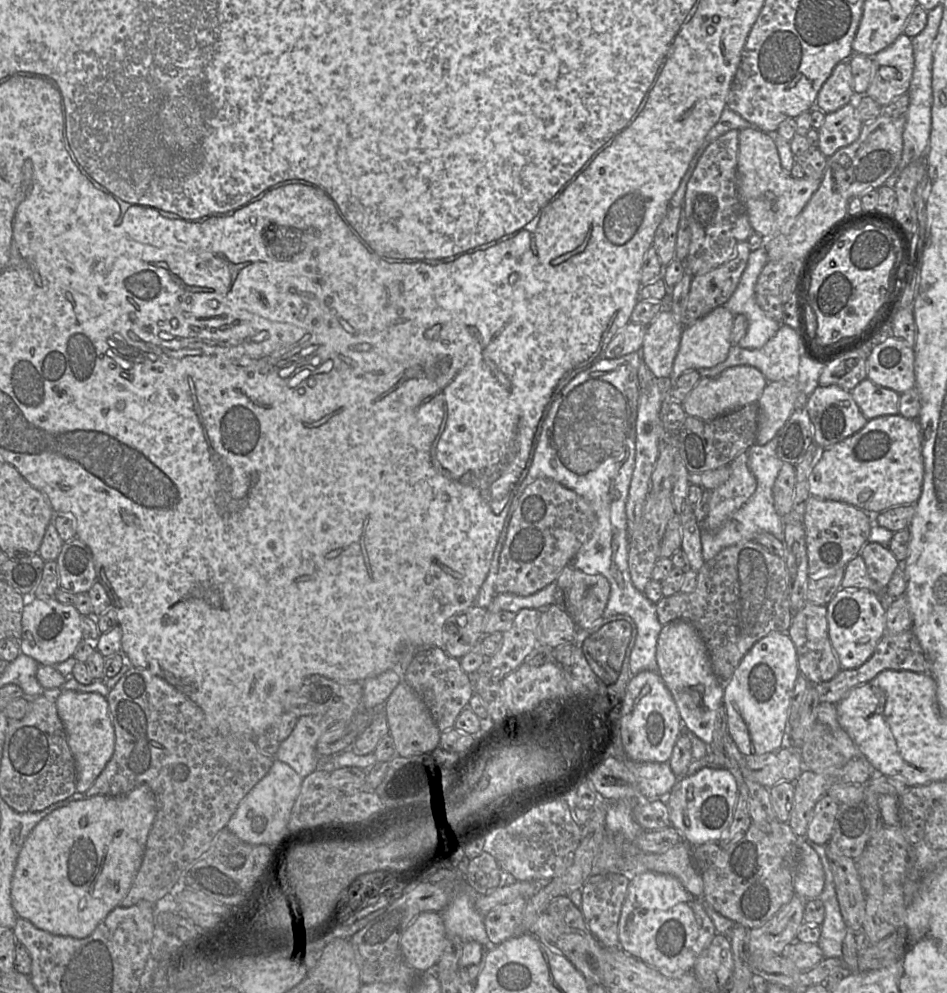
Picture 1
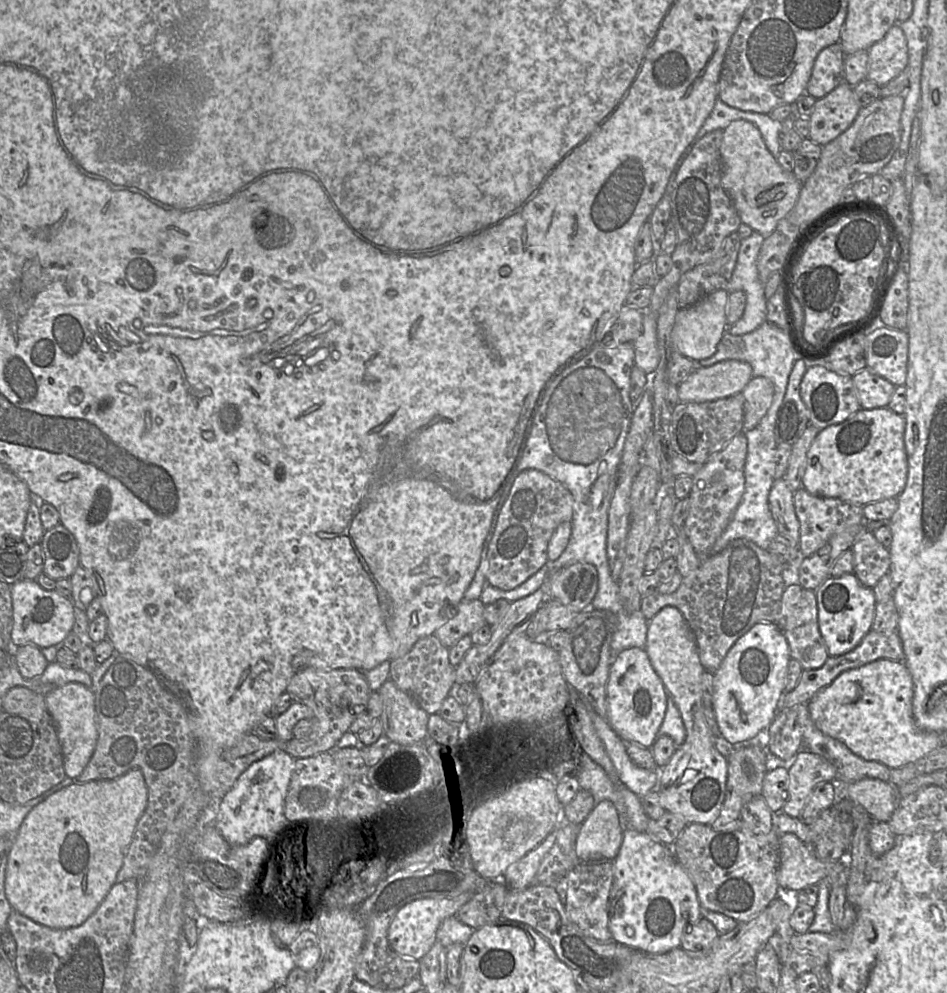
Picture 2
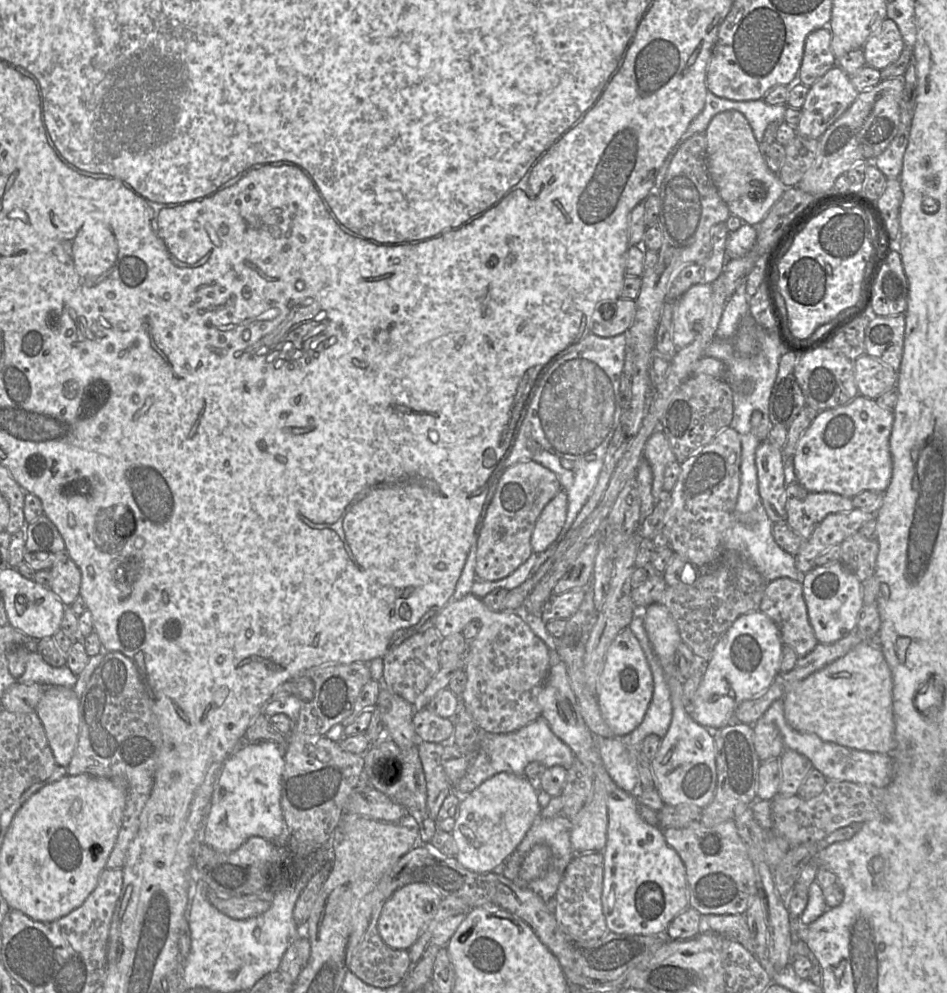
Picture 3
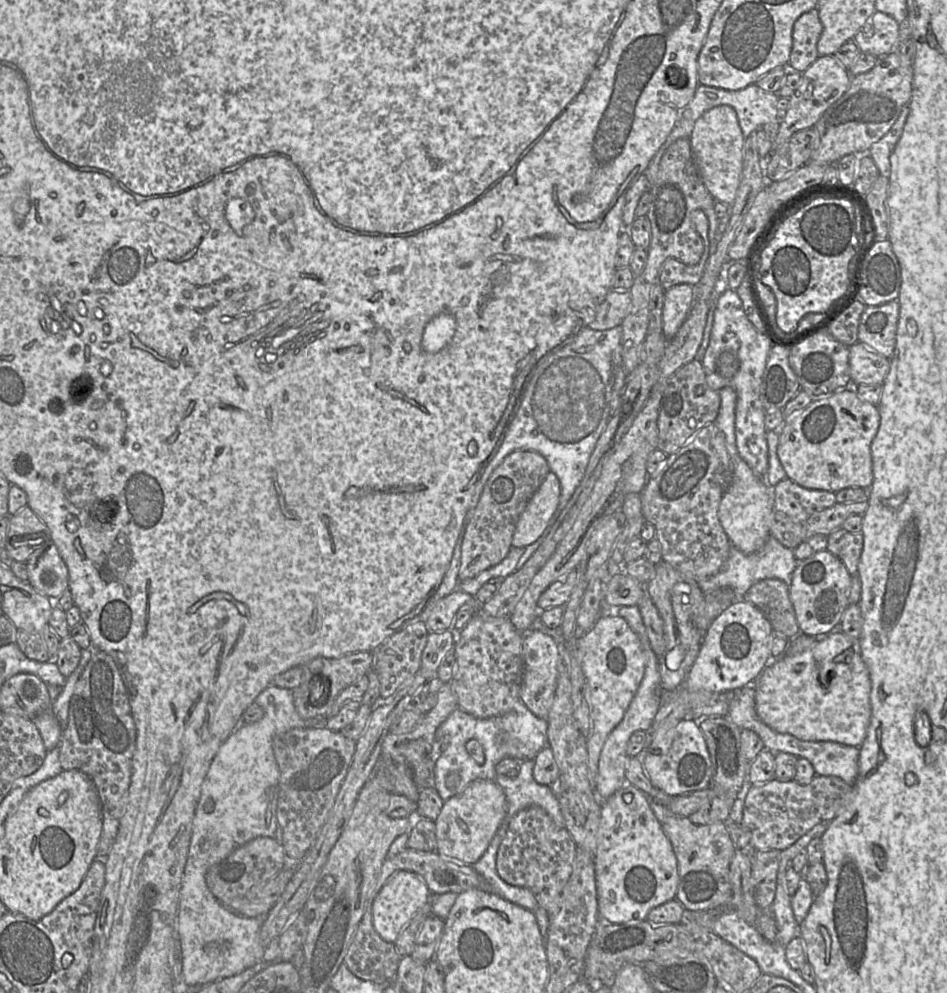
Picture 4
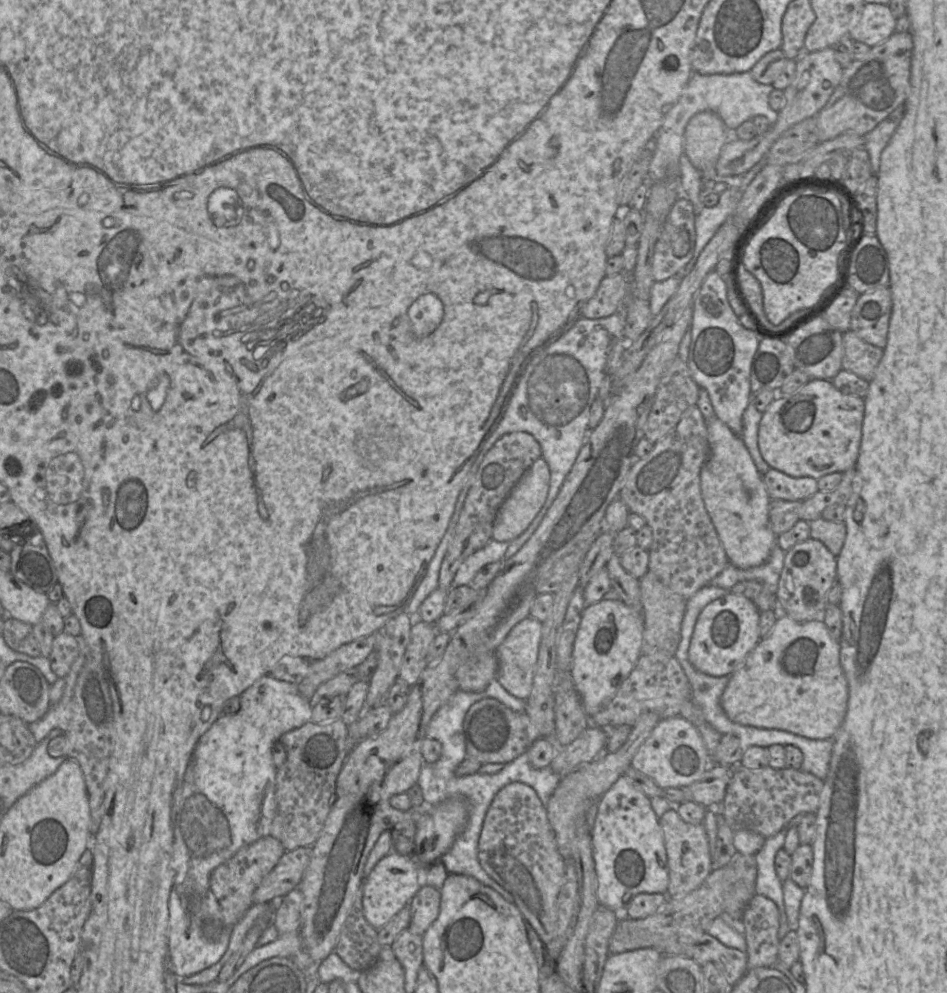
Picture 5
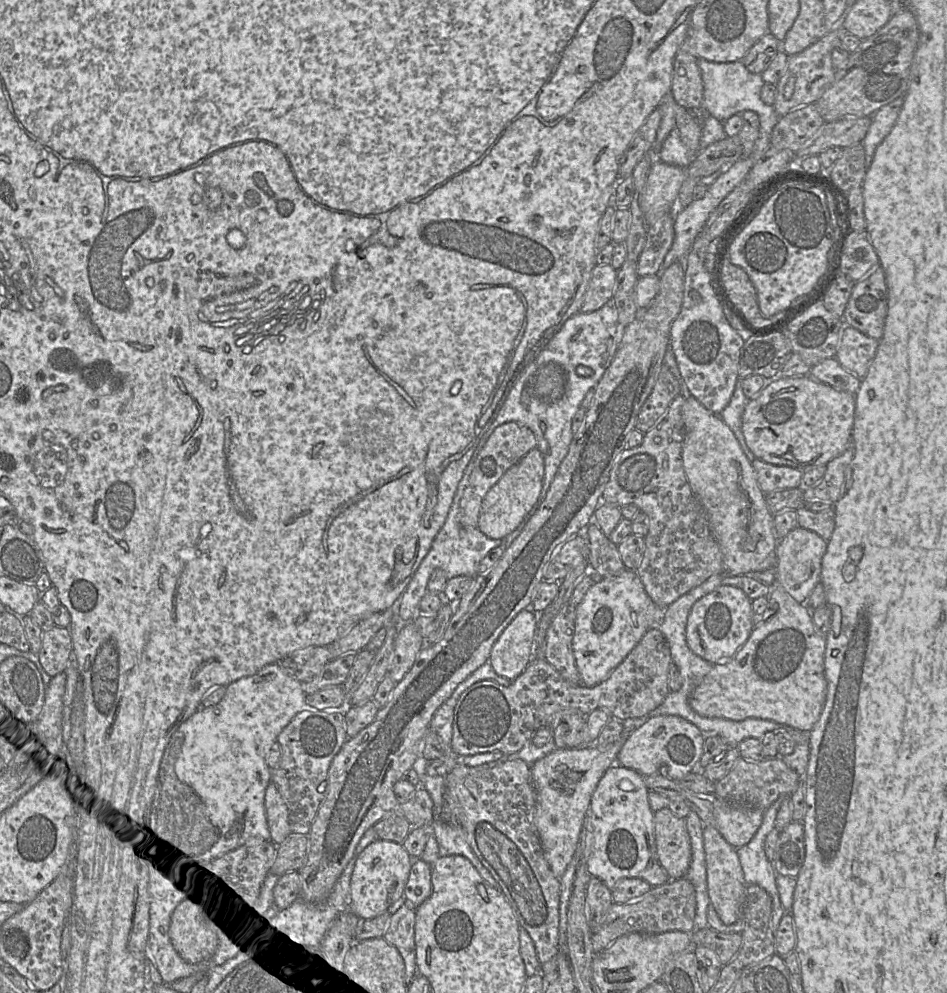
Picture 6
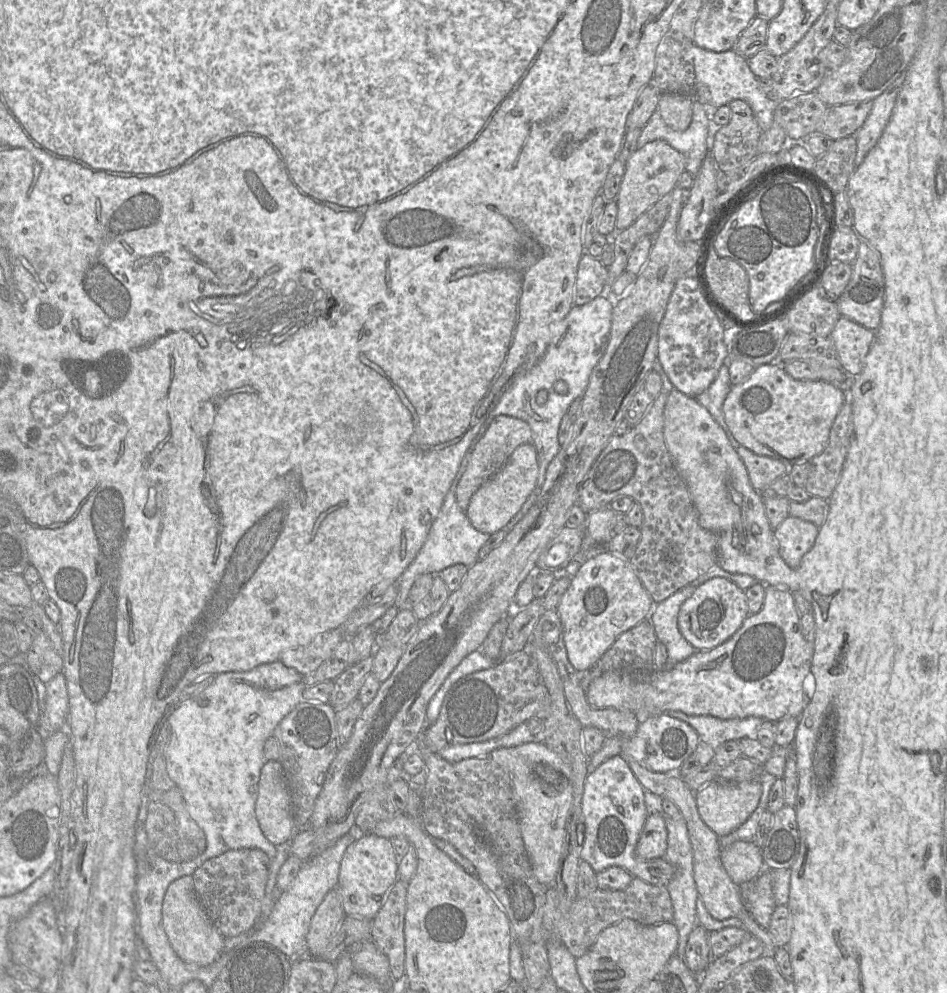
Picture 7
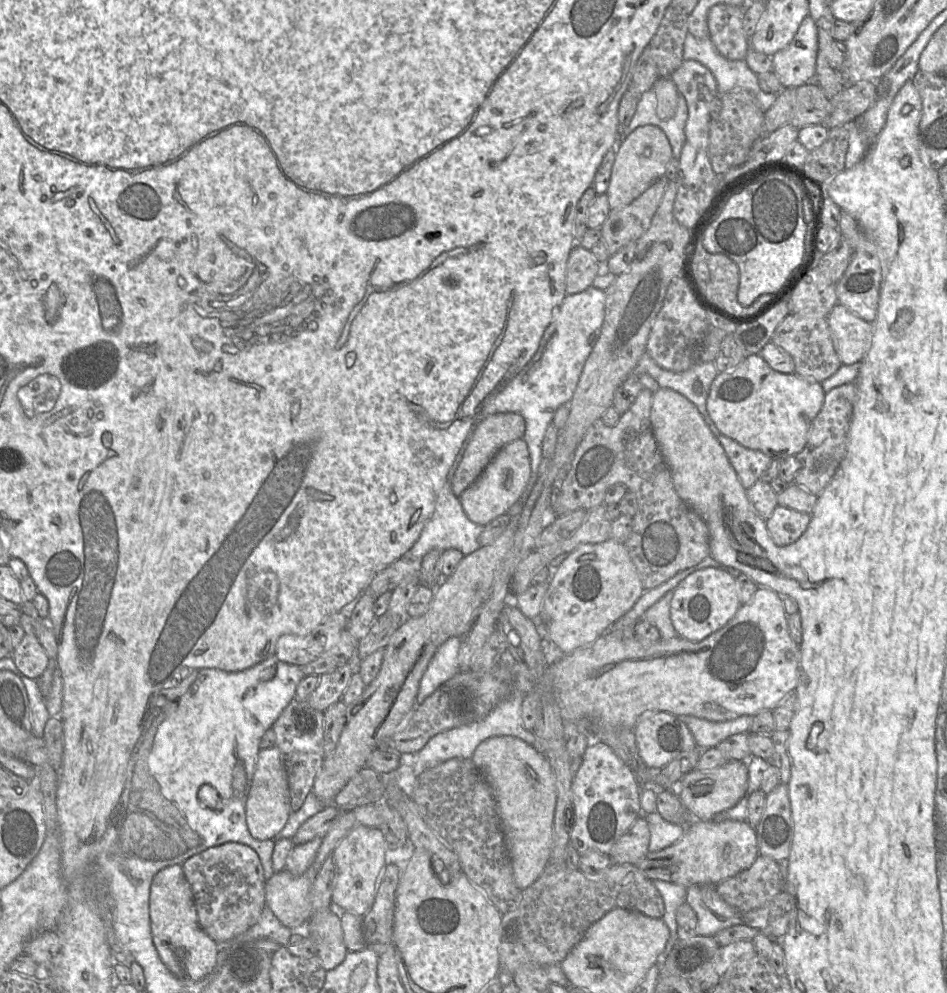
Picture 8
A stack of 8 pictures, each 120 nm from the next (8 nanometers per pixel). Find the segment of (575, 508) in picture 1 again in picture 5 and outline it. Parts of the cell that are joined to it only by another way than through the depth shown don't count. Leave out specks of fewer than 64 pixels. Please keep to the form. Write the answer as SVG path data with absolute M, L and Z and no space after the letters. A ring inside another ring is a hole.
M522 431L502 436L485 452L472 478L453 539L442 560L438 589L449 590L460 564L493 540L493 525L500 506L527 469L541 457L542 450L538 441L531 434Z

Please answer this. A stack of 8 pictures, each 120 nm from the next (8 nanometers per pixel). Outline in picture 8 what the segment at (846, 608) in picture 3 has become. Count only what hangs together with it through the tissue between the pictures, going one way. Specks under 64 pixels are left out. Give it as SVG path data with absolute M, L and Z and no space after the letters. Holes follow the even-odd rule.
M776 506L766 520L766 526L774 543L786 546L796 542L806 531L811 515L794 509Z

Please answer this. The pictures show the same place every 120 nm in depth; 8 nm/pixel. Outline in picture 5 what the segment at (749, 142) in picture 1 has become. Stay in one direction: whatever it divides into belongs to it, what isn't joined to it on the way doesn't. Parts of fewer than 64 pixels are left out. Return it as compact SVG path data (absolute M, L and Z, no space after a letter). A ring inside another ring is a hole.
M712 111L694 115L684 134L684 152L704 181L717 178L715 166L722 147L738 140L735 130L729 129L723 120Z

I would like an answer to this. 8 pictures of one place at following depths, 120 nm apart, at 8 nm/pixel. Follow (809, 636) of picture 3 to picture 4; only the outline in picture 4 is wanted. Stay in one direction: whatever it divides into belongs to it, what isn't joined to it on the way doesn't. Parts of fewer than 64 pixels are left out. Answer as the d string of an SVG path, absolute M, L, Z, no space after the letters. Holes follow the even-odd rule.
M775 578L761 580L746 591L742 600L760 609L772 628L782 632L789 641L803 634L785 582Z

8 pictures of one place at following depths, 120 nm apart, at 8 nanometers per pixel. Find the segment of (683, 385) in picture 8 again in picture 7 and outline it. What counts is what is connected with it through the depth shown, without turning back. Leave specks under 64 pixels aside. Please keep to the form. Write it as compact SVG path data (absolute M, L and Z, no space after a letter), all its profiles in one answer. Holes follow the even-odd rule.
M722 365L717 377L707 390L699 394L695 399L705 407L720 427L730 431L724 418L723 403L731 389L729 370L727 365Z

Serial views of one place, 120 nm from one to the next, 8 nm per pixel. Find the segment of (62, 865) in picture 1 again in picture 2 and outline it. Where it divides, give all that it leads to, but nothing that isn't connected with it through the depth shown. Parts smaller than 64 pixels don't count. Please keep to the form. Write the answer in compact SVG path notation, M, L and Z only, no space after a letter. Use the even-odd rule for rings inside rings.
M135 769L112 780L68 785L35 805L23 820L8 856L4 887L13 911L52 929L67 929L83 924L116 883L147 800L143 774Z

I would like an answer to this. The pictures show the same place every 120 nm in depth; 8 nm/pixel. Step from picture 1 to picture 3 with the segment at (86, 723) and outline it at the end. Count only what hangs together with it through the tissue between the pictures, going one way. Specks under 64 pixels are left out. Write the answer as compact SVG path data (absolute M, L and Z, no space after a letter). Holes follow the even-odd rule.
M54 686L36 706L56 764L67 767L73 757L79 734L79 697L73 689Z

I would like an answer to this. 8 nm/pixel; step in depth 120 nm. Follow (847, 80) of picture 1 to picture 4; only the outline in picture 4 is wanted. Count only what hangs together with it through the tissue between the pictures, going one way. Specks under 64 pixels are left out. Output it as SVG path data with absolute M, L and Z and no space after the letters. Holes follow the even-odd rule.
M816 9L802 14L794 23L792 49L788 62L789 69L803 73L820 56L817 43L823 25Z

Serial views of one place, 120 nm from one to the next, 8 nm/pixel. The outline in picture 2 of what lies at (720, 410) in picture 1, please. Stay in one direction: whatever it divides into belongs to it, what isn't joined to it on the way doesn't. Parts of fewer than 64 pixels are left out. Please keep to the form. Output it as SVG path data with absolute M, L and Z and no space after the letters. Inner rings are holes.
M739 360L697 368L678 385L680 402L701 403L739 394L753 377L751 365Z

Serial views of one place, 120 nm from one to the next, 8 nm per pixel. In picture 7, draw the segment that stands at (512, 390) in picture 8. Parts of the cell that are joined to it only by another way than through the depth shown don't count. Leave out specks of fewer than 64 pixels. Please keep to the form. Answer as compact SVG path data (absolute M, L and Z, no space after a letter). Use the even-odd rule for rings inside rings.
M602 294L587 304L574 305L566 317L554 325L551 340L543 357L530 370L515 376L501 393L485 420L480 432L483 432L493 418L500 415L524 420L532 430L532 444L537 451L539 474L536 486L521 509L509 522L506 527L508 531L528 513L541 493L547 467L561 449L558 431L562 418L571 403L584 394L592 370L606 351L613 307L614 300L607 294ZM558 381L567 384L568 390L565 394L560 394L555 390L555 384Z

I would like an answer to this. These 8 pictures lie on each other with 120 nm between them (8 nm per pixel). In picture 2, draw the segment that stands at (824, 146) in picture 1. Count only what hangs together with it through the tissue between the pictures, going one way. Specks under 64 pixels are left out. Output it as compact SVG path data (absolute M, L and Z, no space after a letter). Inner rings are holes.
M841 82L823 98L817 99L809 116L809 138L821 147L847 130L860 110L854 89Z

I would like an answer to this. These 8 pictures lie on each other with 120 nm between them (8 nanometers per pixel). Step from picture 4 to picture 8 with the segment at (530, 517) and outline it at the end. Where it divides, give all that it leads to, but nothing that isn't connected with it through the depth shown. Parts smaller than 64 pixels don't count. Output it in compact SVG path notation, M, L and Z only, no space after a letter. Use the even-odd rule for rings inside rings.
M523 438L503 446L487 465L479 478L458 498L468 518L485 526L496 517L506 514L524 493L531 476L531 462L527 443Z

